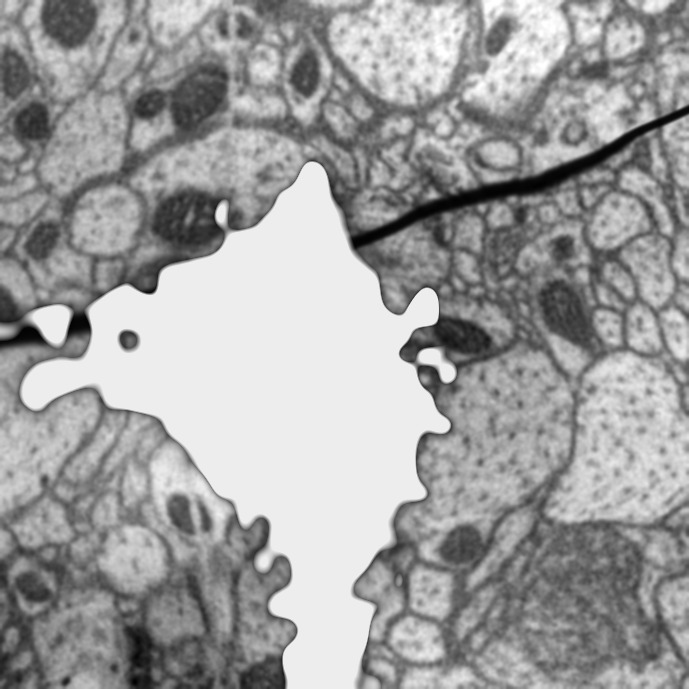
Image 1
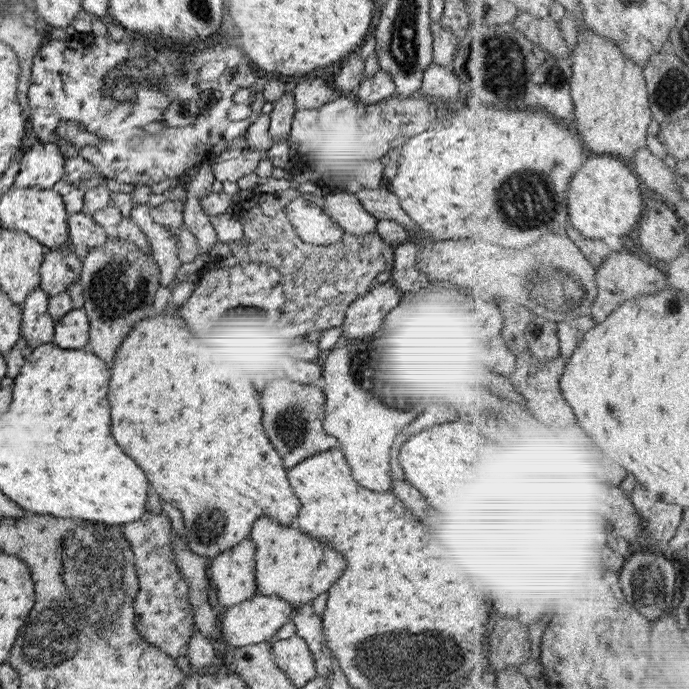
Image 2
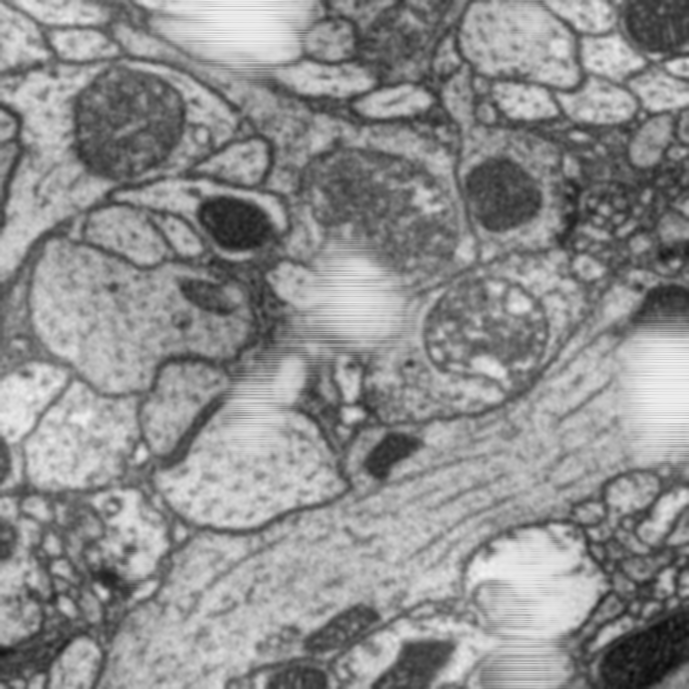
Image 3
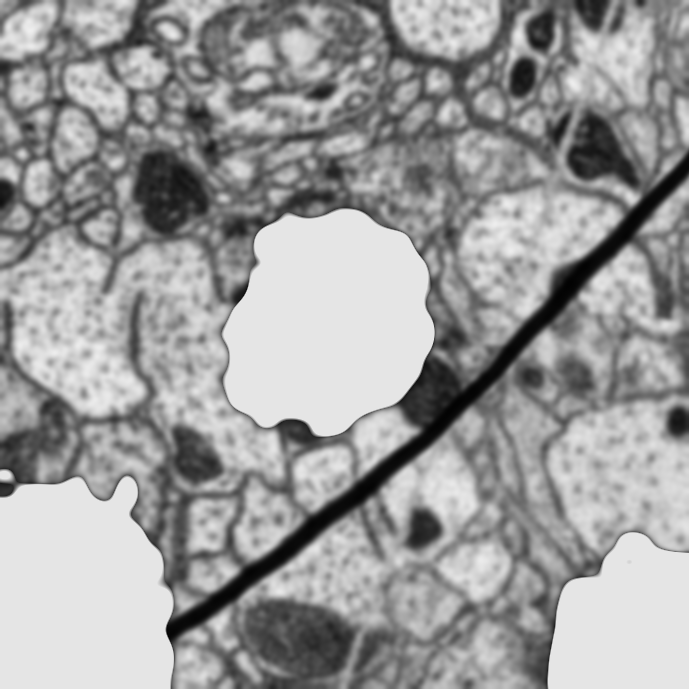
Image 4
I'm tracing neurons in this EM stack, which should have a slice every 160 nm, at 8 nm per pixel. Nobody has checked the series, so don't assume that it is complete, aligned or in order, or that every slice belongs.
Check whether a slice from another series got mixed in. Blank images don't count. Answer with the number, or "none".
3

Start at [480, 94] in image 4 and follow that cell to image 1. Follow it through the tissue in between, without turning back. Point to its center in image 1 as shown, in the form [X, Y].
[343, 126]

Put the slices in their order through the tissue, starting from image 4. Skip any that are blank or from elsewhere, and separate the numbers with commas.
4, 2, 1

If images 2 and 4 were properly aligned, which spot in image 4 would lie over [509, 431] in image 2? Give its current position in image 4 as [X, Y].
[468, 461]

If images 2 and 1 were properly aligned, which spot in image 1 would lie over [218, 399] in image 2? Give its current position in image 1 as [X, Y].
[473, 402]

